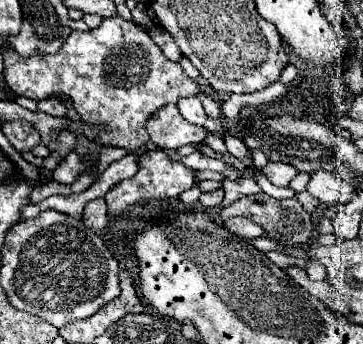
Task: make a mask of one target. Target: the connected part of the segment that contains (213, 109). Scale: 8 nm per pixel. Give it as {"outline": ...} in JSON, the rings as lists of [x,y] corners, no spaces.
{"outline":[[[197,94],[197,98],[201,100],[205,112],[211,116],[211,118],[221,118],[221,110],[219,110],[219,104],[215,104],[211,98],[207,98],[207,94]]]}

